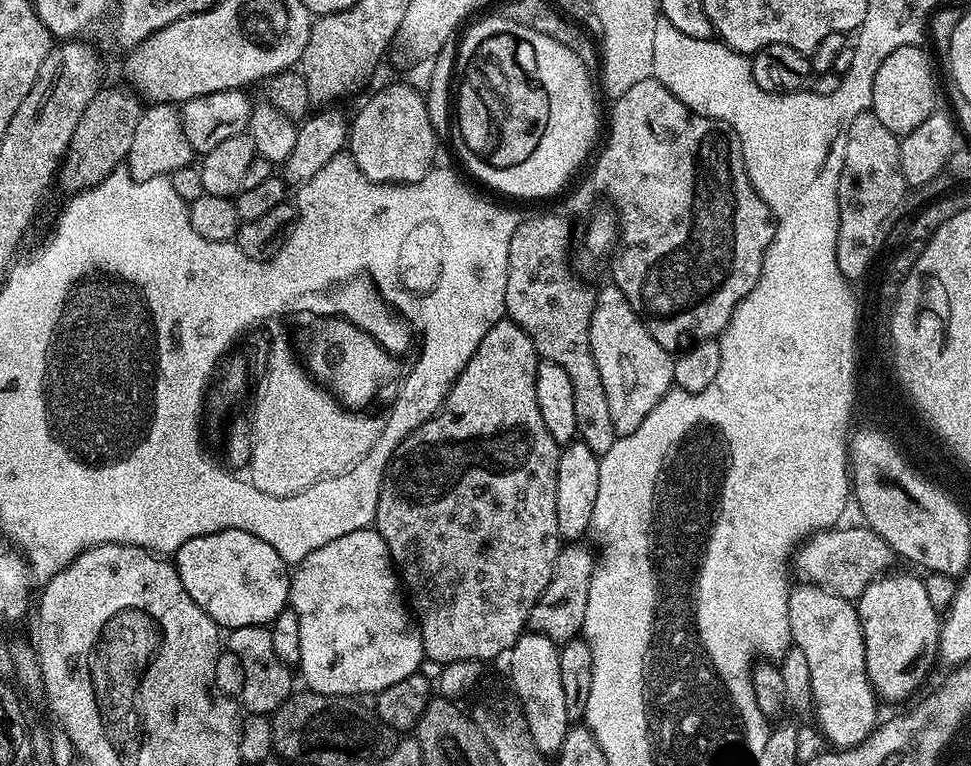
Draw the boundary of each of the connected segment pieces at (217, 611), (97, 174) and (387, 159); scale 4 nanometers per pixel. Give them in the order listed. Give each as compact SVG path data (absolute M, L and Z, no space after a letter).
M222 530L209 536L190 538L190 542L186 542L174 553L174 563L182 578L182 586L186 586L186 594L190 594L197 606L221 629L231 630L259 624L268 626L278 618L280 612L289 607L289 565L284 563L270 542L262 542L262 538L246 534L246 530Z
M101 87L100 92L90 98L90 106L82 110L82 118L78 118L78 126L58 169L58 184L69 188L69 193L79 194L95 188L127 161L130 145L134 143L134 126L138 126L142 111L141 97L128 92L120 88Z
M388 84L381 92L376 92L368 101L364 104L364 109L357 114L356 117L351 117L350 131L346 141L347 151L354 158L354 162L358 166L358 170L362 170L362 174L366 174L368 180L374 180L377 184L413 184L422 179L427 172L431 172L434 167L434 161L432 159L436 156L436 145L438 145L438 139L435 134L434 126L430 122L430 114L427 113L427 102L423 95L420 96L411 88L408 84Z

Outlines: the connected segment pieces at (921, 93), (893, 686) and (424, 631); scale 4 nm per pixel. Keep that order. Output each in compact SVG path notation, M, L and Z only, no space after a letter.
M907 44L878 66L878 74L874 74L874 94L872 95L871 115L886 126L886 130L897 138L910 134L910 130L918 130L930 114L937 111L936 104L936 72L932 69L932 60L924 53L923 47Z
M892 575L877 578L870 586L866 586L858 601L858 611L860 622L864 625L864 653L868 680L872 683L877 697L904 700L919 690L920 683L928 676L928 671L938 664L942 620L940 616L936 617L937 605L930 602L923 579Z
M502 319L482 338L478 350L470 362L460 371L460 377L452 384L448 397L444 399L444 409L427 420L418 430L414 430L400 443L398 454L392 457L388 471L384 474L382 490L378 494L375 529L392 555L392 563L398 569L398 575L410 597L414 609L414 619L420 626L420 637L424 643L424 654L437 666L463 660L487 662L495 656L503 657L511 652L517 640L525 635L528 616L532 607L540 600L540 595L552 580L552 571L562 547L558 535L558 510L556 509L556 471L562 451L561 445L550 438L550 430L542 423L542 414L536 401L536 365L538 357L528 336L514 321Z

